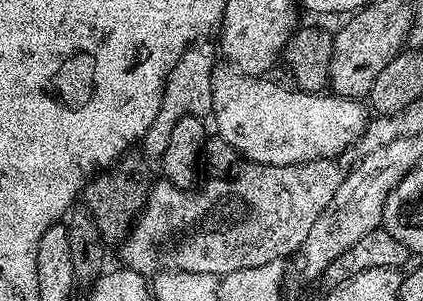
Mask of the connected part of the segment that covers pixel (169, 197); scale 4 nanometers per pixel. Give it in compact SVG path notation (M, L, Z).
M320 157L294 165L250 164L242 173L213 177L198 189L180 189L167 180L158 180L158 185L156 182L150 188L149 198L133 222L128 238L120 242L121 257L125 260L122 262L144 275L161 275L166 270L224 275L243 267L263 267L263 263L289 259L309 238L311 227L315 227L319 215L323 215L327 203L331 203L331 195L339 191L347 172L341 163L337 159Z

